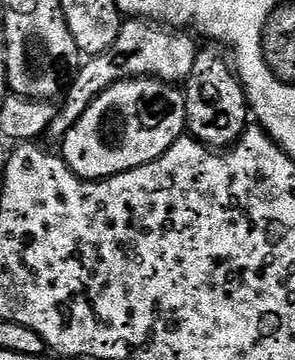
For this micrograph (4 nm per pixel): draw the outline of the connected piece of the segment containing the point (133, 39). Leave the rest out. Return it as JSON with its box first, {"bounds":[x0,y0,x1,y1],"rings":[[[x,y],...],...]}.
{"bounds":[47,20,198,136],"rings":[[[128,20],[123,23],[118,38],[110,48],[97,55],[89,57],[76,74],[76,79],[67,87],[63,95],[64,103],[59,104],[53,120],[49,124],[47,133],[63,136],[74,128],[74,124],[90,108],[94,99],[108,86],[121,82],[127,78],[156,78],[160,82],[169,84],[183,83],[190,76],[190,68],[194,68],[194,60],[198,53],[197,39],[191,33],[180,28],[165,28],[160,24],[153,24],[148,20]]]}

